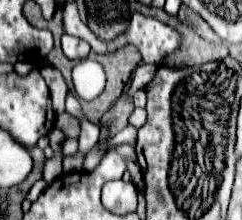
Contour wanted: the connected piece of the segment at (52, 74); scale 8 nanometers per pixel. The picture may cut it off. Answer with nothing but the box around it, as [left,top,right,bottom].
[41,67,69,114]

